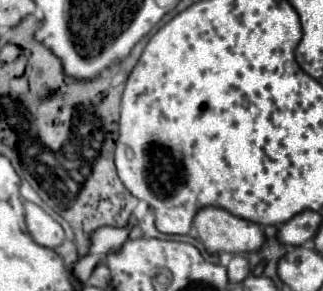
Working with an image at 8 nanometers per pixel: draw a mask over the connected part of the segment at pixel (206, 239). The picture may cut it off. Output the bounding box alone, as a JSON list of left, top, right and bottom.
[193,208,265,254]

